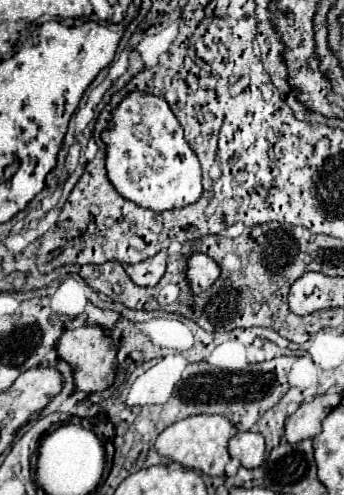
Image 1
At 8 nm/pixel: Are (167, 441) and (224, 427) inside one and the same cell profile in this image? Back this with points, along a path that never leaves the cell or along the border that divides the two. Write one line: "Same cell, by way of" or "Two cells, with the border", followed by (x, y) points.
Same cell, by way of (195, 437)

